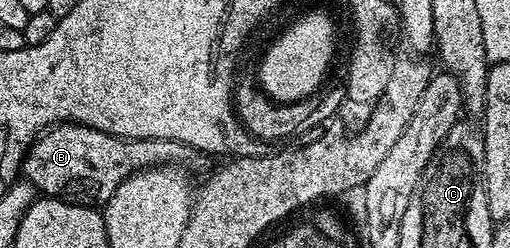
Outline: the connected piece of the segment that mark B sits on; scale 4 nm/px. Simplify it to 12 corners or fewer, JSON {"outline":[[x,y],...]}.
{"outline":[[49,127],[22,175],[41,196],[103,205],[148,167],[207,172],[213,156],[162,137]]}

